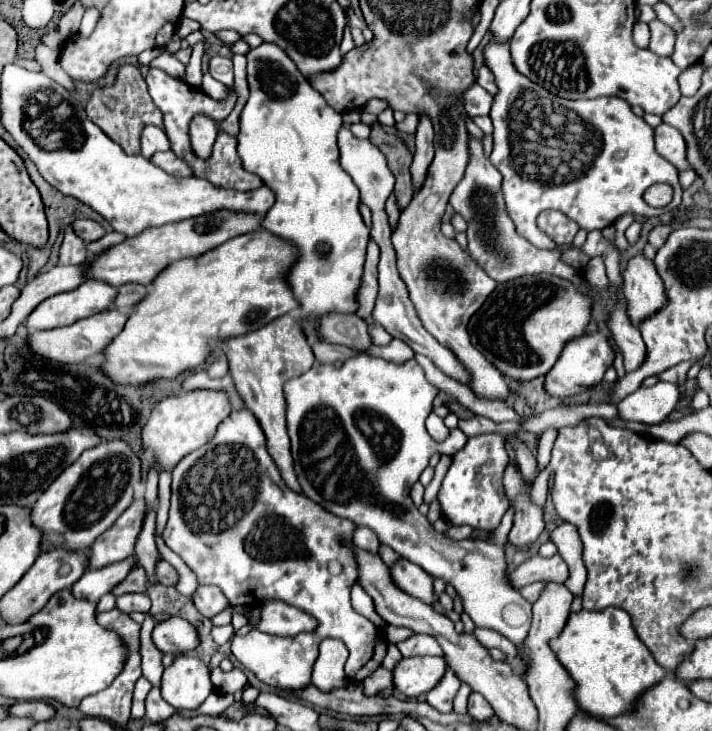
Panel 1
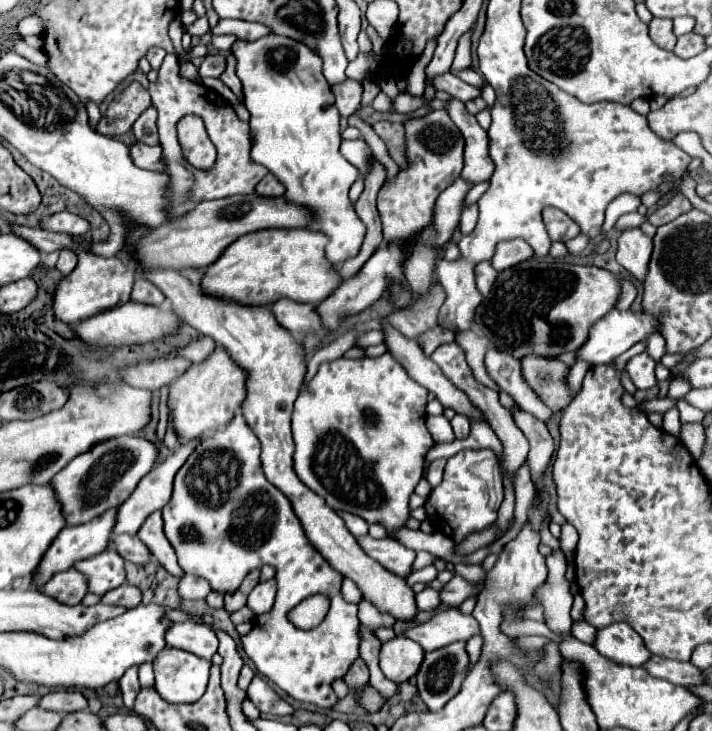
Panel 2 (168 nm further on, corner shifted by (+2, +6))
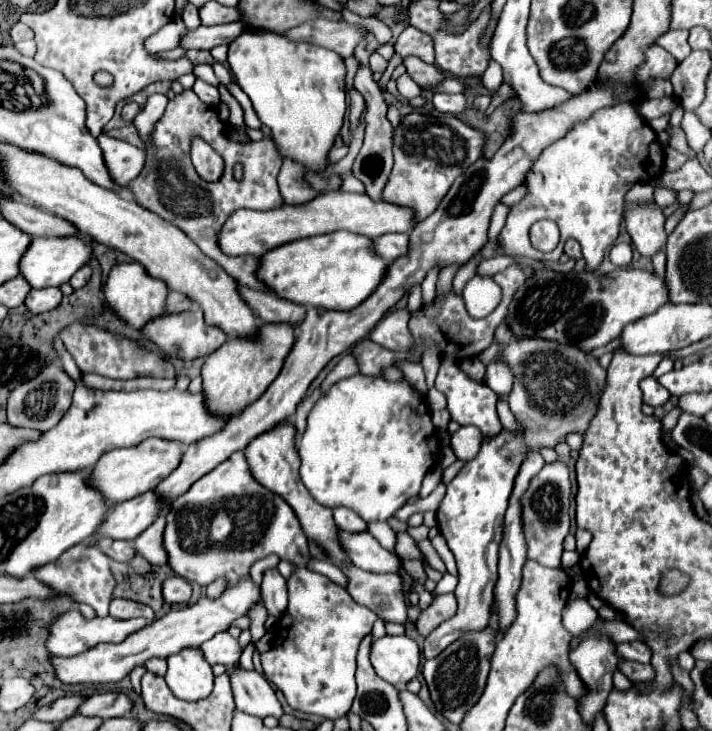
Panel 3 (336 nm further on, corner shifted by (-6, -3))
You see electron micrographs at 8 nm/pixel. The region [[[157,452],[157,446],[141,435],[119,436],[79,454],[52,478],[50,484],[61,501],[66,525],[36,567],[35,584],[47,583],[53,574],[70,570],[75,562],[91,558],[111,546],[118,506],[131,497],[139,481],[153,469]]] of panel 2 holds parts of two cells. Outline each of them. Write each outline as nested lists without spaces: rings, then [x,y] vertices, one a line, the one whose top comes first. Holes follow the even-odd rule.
[[[125,435],[105,440],[71,460],[50,483],[56,498],[61,501],[66,525],[86,524],[109,509],[118,509],[131,497],[139,481],[153,469],[157,452],[157,446],[141,435]]]
[[[109,509],[107,513],[101,514],[94,521],[89,521],[82,525],[65,525],[63,531],[52,542],[51,547],[46,550],[43,559],[38,567],[36,567],[36,575],[33,578],[35,584],[41,585],[47,583],[47,580],[55,573],[70,570],[74,567],[75,562],[83,561],[91,558],[93,555],[100,554],[105,548],[111,546],[114,527],[116,524],[118,509]]]

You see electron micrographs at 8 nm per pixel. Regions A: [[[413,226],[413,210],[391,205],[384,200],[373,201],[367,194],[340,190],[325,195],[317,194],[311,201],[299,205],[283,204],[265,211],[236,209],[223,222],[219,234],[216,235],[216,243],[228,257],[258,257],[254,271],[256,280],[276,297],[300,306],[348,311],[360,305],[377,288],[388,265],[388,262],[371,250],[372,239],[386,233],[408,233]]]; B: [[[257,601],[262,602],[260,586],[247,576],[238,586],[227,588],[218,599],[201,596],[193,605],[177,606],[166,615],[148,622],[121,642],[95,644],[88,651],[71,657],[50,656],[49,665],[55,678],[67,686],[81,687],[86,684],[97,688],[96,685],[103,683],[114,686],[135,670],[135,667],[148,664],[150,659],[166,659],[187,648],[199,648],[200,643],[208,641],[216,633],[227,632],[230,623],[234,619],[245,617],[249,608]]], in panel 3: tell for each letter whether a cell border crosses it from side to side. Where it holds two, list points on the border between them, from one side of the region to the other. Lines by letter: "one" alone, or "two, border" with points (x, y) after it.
A: two, border (371, 240), (364, 235), (348, 230), (337, 230), (284, 242), (267, 250), (258, 258)
B: one

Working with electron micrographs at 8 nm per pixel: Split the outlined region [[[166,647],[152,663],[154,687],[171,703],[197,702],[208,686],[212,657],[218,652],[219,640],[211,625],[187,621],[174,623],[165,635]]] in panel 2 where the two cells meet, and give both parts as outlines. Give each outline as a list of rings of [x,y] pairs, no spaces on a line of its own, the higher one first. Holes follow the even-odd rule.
[[[187,621],[174,623],[165,635],[166,646],[185,650],[200,658],[212,660],[218,652],[219,640],[211,625]]]
[[[166,646],[152,663],[154,687],[171,703],[197,702],[208,686],[212,662]]]

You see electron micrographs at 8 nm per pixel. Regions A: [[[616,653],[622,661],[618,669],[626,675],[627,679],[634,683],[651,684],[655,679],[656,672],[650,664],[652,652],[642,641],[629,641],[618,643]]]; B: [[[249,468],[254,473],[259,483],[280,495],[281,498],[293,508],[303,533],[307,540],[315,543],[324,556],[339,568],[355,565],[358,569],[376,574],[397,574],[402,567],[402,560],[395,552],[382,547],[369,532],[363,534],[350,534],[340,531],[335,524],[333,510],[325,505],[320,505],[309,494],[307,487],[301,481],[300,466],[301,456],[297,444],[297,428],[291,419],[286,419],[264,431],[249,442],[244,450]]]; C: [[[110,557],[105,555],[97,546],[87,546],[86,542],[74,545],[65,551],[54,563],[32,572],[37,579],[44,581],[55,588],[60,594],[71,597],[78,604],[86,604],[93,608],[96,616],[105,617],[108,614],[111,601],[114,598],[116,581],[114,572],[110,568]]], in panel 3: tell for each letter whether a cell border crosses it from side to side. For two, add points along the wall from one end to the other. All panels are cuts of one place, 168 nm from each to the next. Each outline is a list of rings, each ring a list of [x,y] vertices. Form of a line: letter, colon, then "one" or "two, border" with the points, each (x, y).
A: two, border (622, 660), (633, 660), (649, 664)
B: two, border (340, 531), (338, 537), (352, 564)
C: one

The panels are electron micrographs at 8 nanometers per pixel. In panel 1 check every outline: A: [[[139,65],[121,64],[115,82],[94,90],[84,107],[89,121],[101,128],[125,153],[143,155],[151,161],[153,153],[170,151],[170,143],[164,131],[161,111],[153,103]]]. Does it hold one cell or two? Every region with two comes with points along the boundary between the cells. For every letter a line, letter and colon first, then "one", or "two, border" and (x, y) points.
A: two, border (163, 129), (150, 124), (142, 130), (140, 136), (142, 154)

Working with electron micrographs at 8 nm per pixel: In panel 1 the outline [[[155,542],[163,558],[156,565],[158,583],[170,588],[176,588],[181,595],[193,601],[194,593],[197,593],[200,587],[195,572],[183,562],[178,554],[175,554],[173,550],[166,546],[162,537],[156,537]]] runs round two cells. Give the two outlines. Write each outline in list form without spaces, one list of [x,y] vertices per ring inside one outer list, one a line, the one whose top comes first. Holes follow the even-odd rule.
[[[156,537],[155,542],[163,560],[169,562],[169,564],[172,564],[172,566],[177,569],[178,583],[176,590],[181,593],[181,595],[186,596],[193,601],[194,593],[197,593],[197,590],[200,587],[195,572],[183,562],[178,554],[175,554],[173,550],[166,546],[162,537]]]
[[[160,560],[156,565],[156,579],[158,583],[168,586],[170,588],[176,588],[178,583],[178,573],[177,569],[166,562],[165,560]]]

